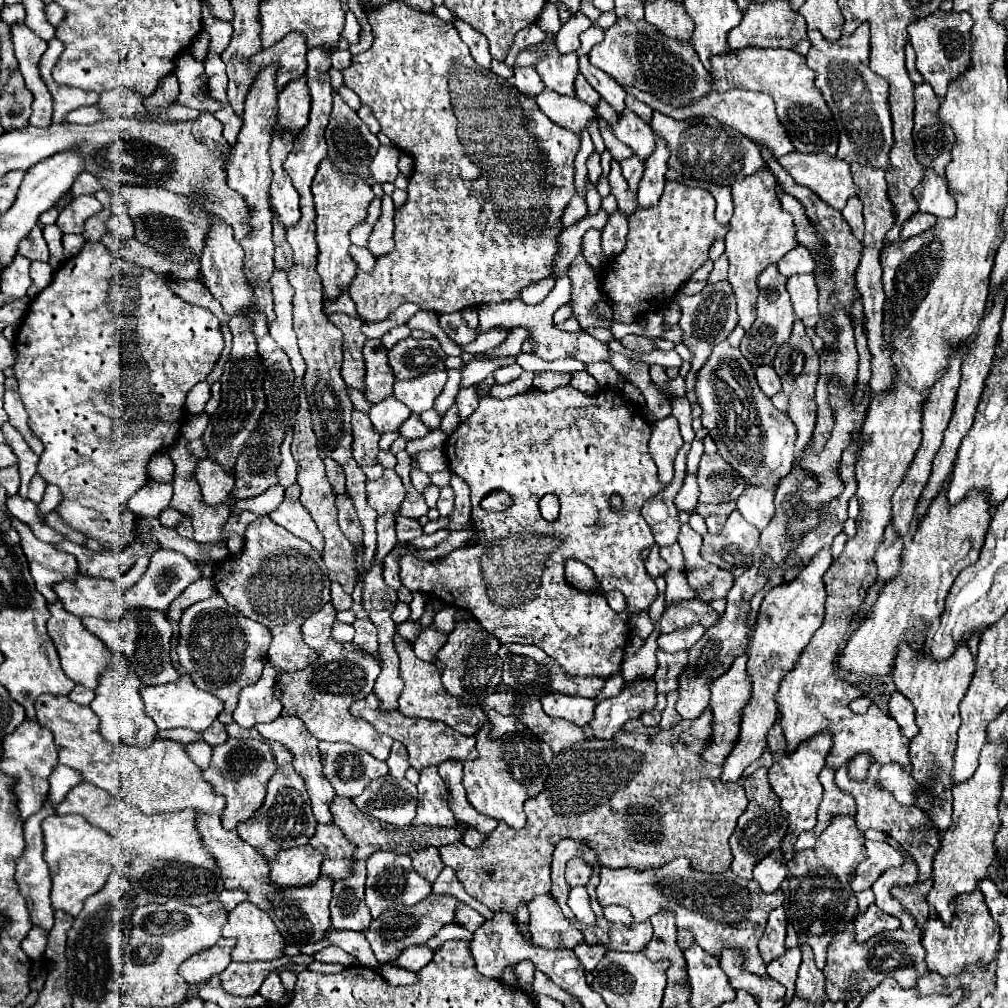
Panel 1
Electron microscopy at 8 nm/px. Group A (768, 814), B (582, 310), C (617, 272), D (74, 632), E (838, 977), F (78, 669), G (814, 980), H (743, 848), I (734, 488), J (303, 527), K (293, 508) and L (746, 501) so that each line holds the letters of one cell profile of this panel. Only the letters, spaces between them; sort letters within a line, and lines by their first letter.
A H
B
C
D F
E
G
I
J K
L

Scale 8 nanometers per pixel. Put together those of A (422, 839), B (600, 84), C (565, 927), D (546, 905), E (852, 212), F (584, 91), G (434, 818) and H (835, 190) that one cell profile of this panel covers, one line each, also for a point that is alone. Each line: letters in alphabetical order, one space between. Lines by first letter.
A
B
C D
E
F
G
H

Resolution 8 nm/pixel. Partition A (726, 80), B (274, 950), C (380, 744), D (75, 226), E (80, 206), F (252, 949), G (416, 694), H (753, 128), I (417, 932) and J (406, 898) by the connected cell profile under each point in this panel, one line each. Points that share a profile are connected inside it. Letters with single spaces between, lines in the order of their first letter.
A
B F
C
D E
G
H
I
J

